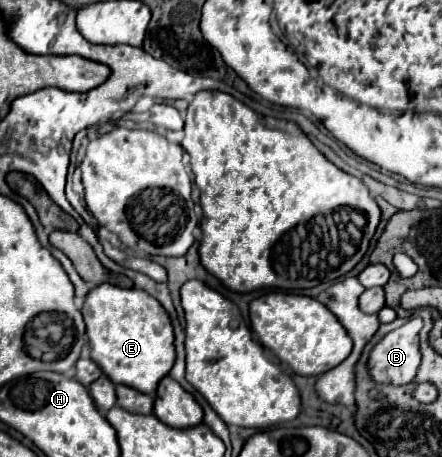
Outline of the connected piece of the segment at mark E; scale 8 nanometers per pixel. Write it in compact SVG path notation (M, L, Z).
M111 284L95 286L83 304L91 358L115 384L137 388L143 394L155 394L159 382L175 364L175 334L165 308L147 292L117 288Z

